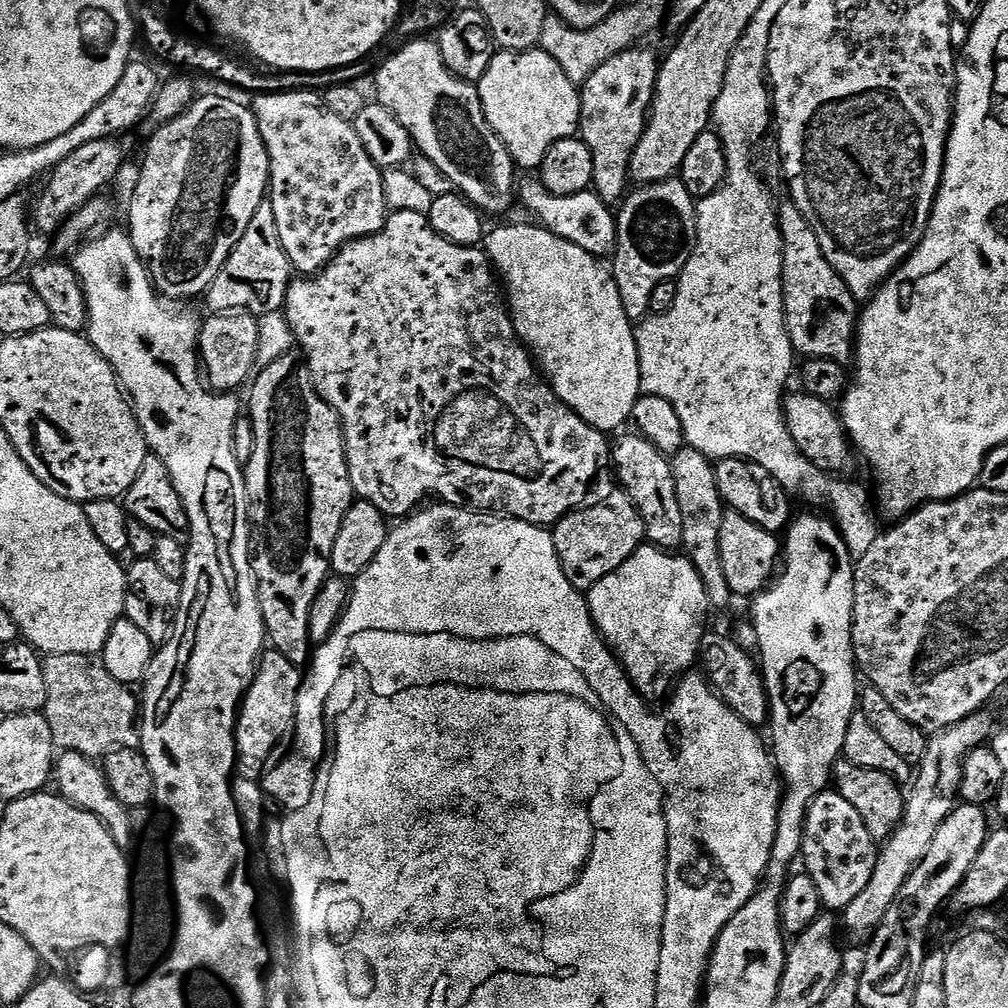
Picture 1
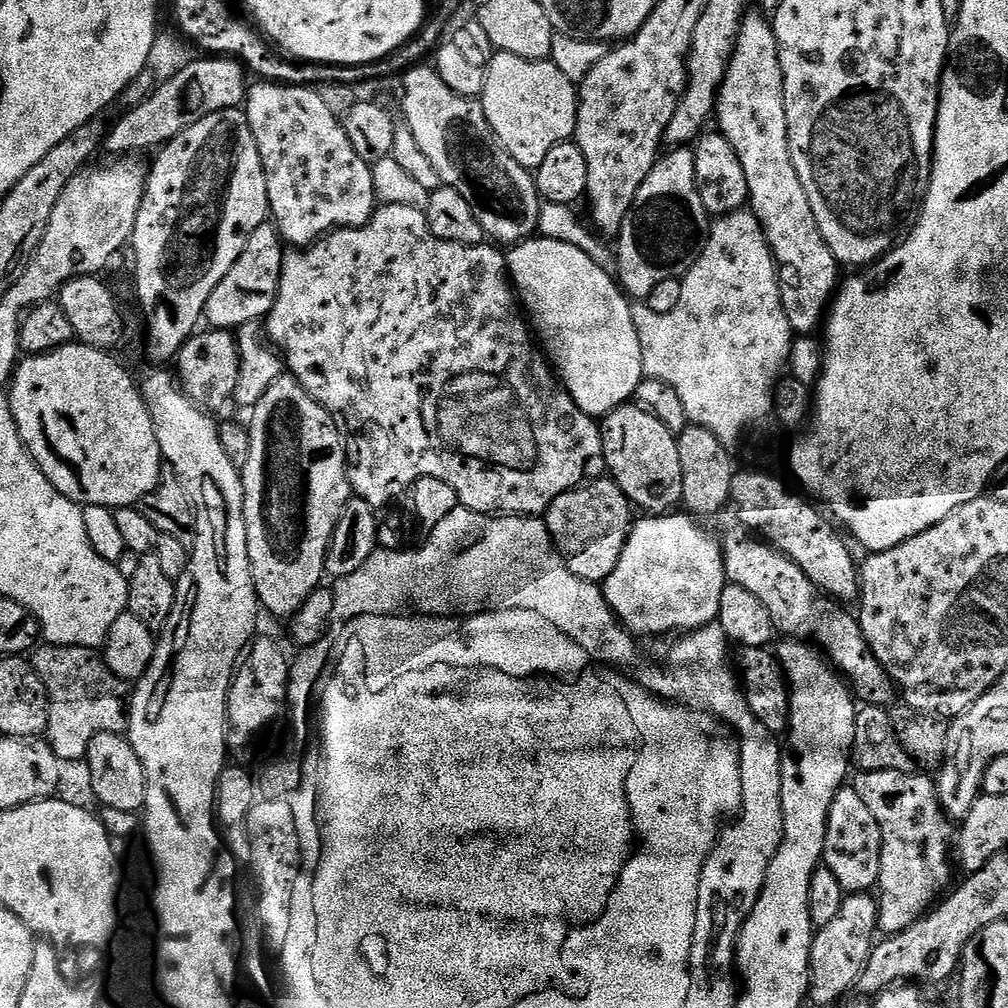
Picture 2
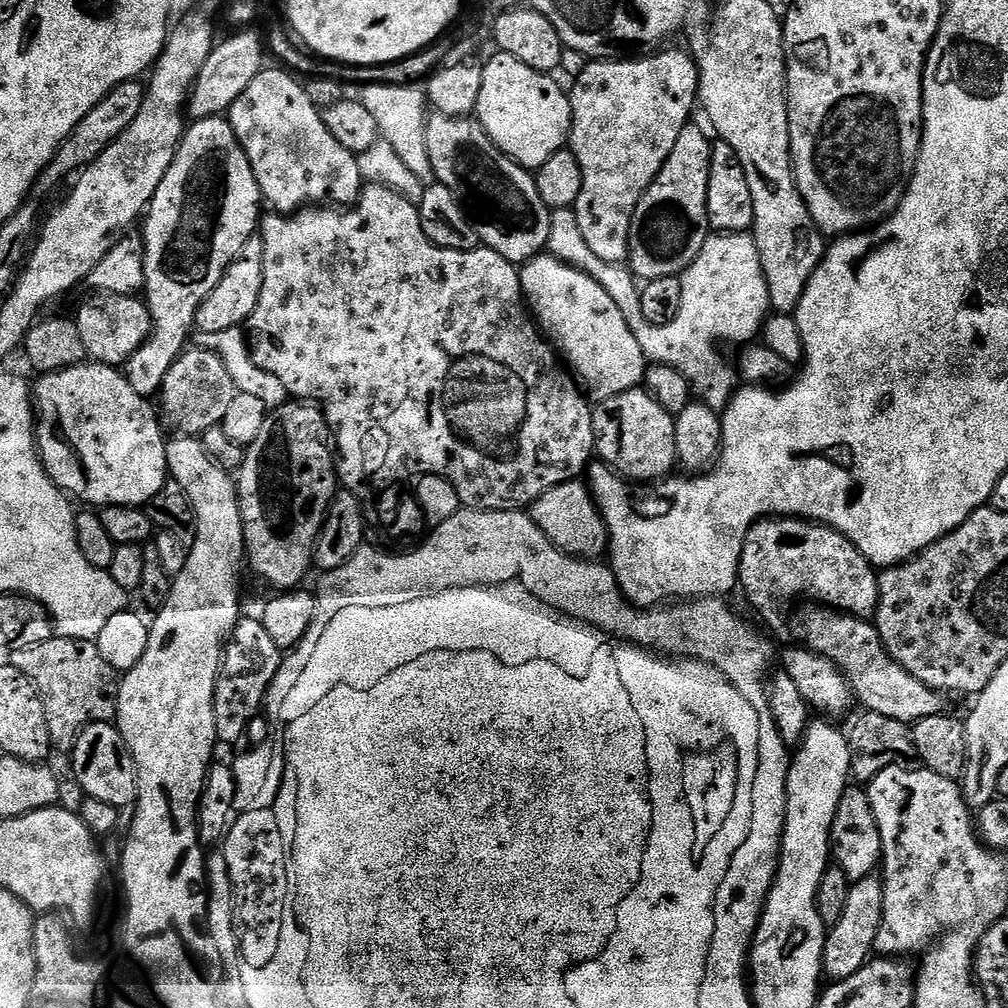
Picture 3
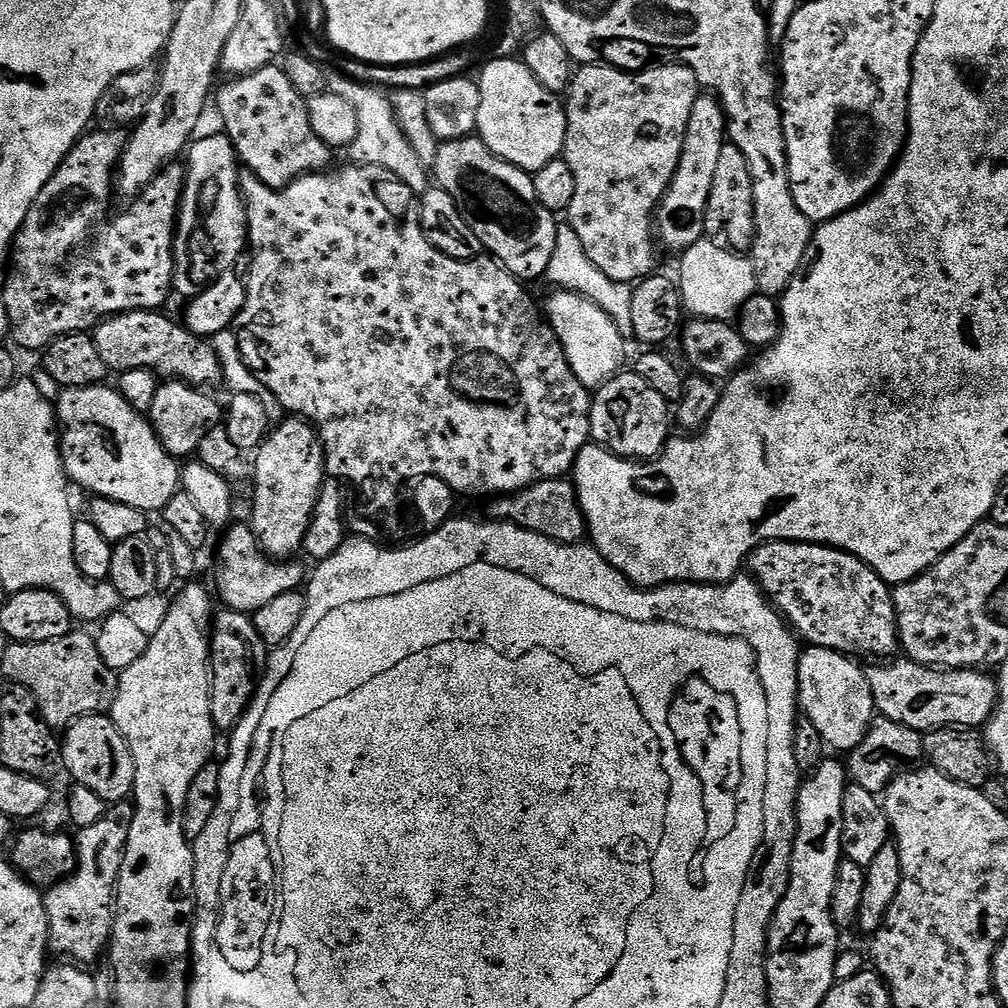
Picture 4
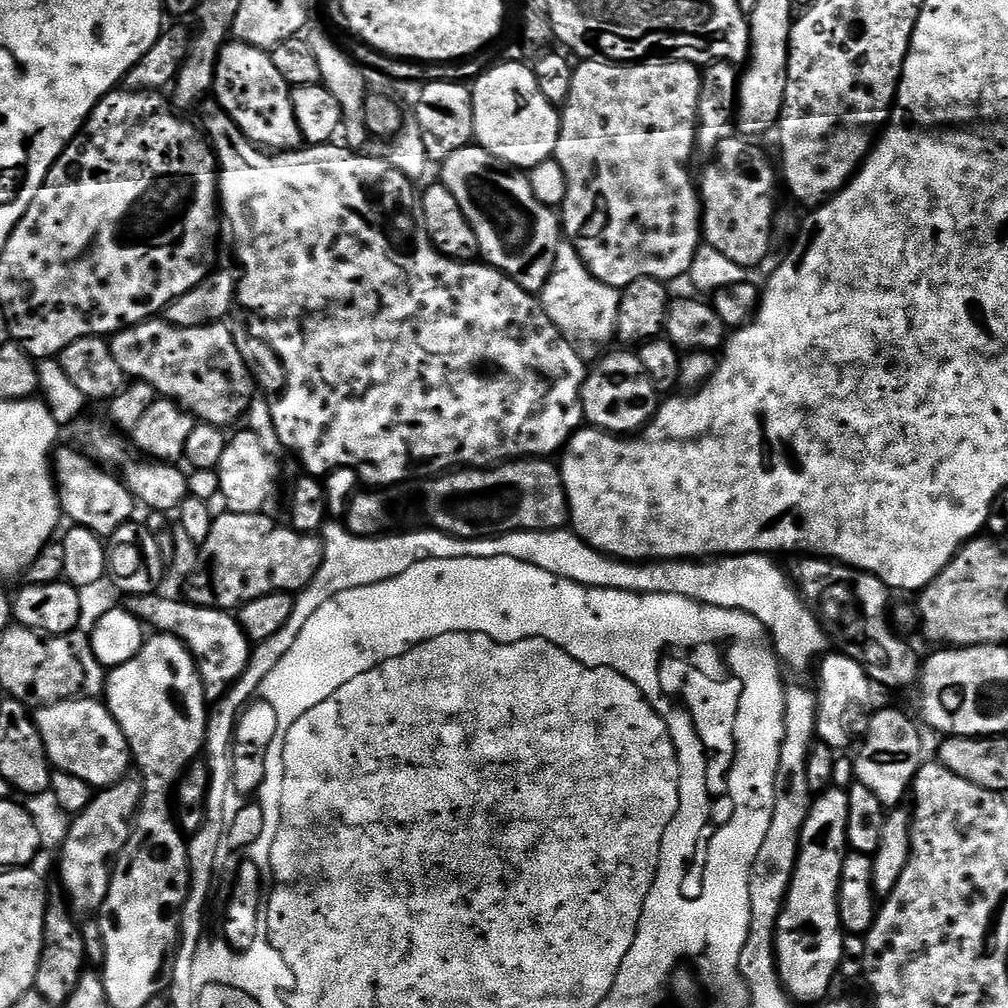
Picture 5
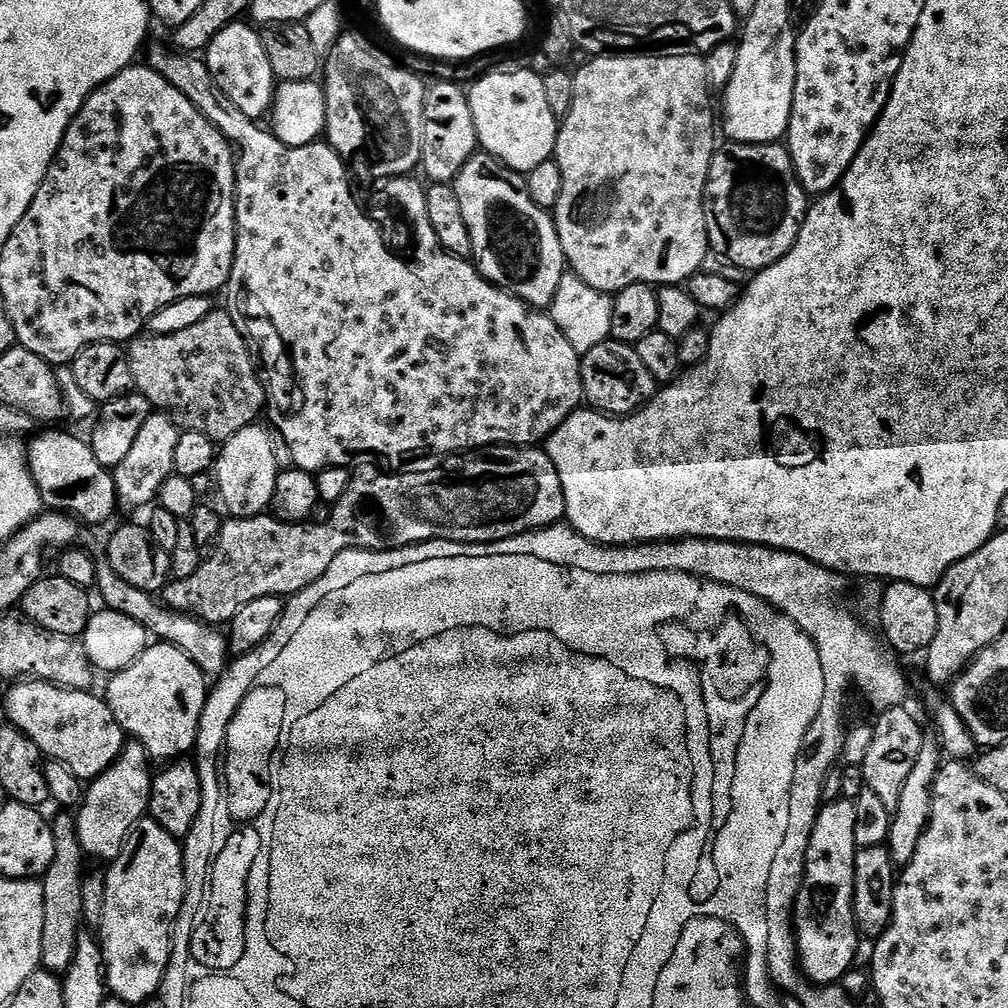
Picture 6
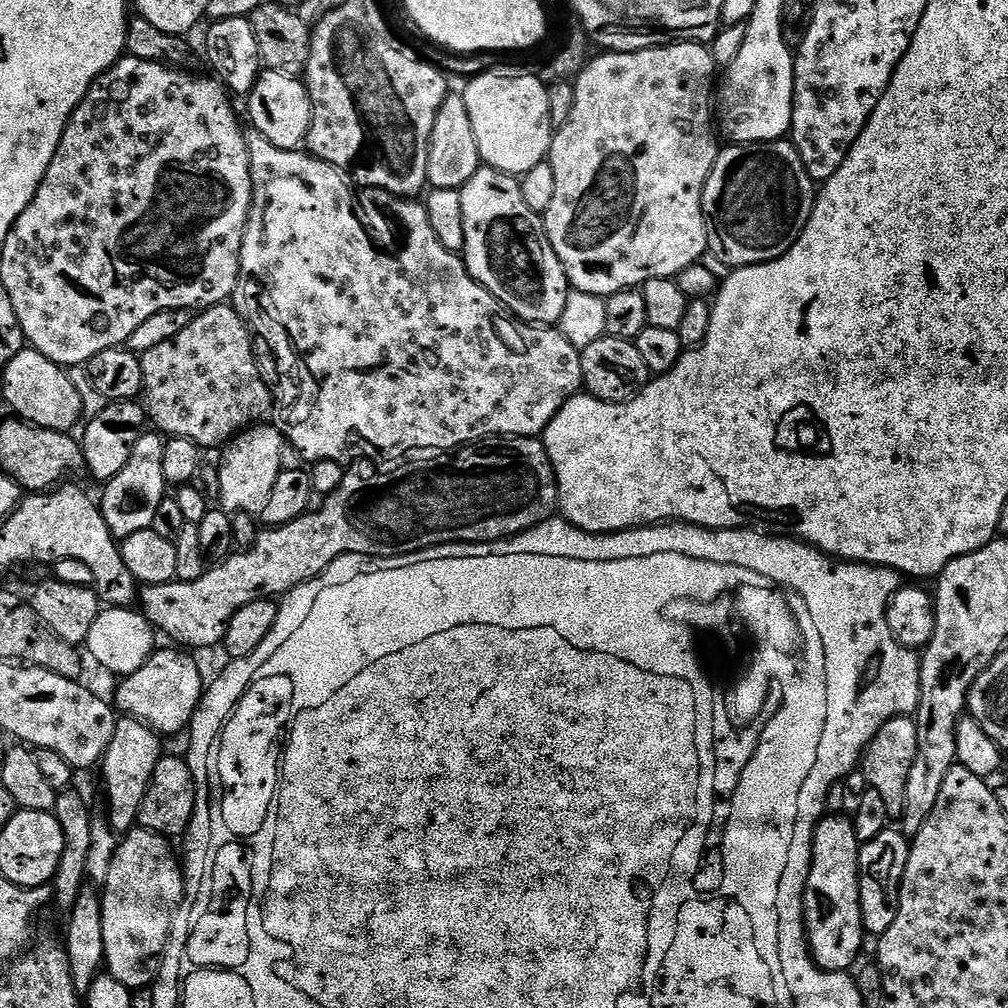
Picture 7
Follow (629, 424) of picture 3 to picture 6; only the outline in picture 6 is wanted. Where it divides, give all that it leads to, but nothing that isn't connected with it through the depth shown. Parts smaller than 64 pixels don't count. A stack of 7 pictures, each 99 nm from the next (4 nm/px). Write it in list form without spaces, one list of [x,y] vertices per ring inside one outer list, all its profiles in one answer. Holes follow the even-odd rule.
[[[609,338],[602,346],[583,353],[580,361],[580,377],[584,387],[584,400],[595,411],[613,418],[623,418],[640,411],[658,391],[656,379],[646,370],[635,347]]]

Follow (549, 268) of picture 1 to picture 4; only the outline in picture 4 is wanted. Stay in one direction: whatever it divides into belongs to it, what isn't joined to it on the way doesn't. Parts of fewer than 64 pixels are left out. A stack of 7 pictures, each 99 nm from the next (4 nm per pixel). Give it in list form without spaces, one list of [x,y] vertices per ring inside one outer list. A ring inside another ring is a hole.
[[[552,290],[542,308],[578,382],[582,382],[584,388],[595,390],[621,371],[625,333],[620,332],[618,326],[614,326],[610,316],[597,304],[579,296],[577,292]]]

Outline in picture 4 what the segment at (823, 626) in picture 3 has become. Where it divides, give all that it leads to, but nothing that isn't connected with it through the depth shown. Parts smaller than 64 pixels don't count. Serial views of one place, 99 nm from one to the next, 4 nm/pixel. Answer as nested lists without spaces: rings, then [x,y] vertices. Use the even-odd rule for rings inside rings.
[[[896,658],[891,662],[876,662],[871,669],[867,669],[868,680],[870,684],[870,691],[873,694],[873,700],[876,703],[875,711],[879,713],[885,720],[893,720],[899,724],[904,724],[907,728],[915,728],[917,732],[923,734],[931,730],[931,728],[943,728],[946,724],[955,724],[958,728],[970,728],[973,730],[979,729],[981,726],[987,725],[988,721],[992,719],[993,712],[996,711],[996,701],[998,699],[998,684],[995,679],[992,680],[987,676],[987,671],[977,670],[974,668],[929,668],[927,664],[915,664],[907,658]]]

